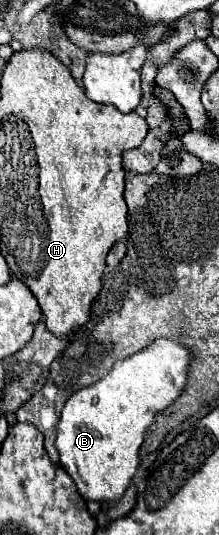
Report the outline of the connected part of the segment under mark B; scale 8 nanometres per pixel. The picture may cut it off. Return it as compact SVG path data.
M156 340L146 350L116 362L94 386L82 388L64 404L56 446L60 464L72 476L84 500L120 500L140 464L140 444L154 414L168 408L186 386L190 352L174 340Z

